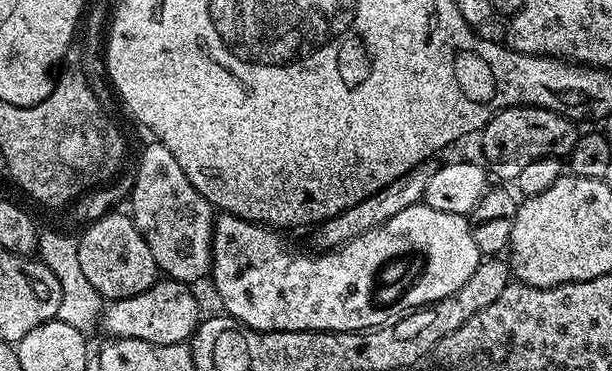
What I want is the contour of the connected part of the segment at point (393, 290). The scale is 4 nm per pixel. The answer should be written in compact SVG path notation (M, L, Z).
M424 204L413 205L400 215L388 219L388 223L380 223L380 227L372 227L372 231L364 231L356 239L352 239L347 245L342 245L333 251L322 251L319 257L297 257L294 253L289 253L282 245L266 245L262 249L262 241L270 237L271 230L265 225L258 225L255 221L245 221L231 213L222 213L214 219L214 259L212 262L212 278L214 277L214 289L218 292L218 297L222 300L222 305L227 314L235 317L242 325L247 325L253 329L259 329L265 333L272 331L320 331L321 333L335 333L336 331L356 331L357 329L377 329L423 305L431 305L433 301L443 301L445 297L450 297L476 271L480 254L476 247L474 230L467 218L460 213L449 213L448 211L436 211L432 207Z

